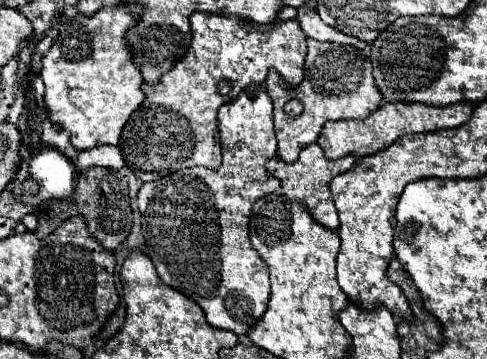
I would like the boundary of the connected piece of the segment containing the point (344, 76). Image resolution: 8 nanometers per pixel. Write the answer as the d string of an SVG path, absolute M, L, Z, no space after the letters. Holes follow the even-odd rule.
M308 40L308 56L306 56L306 72L304 80L298 86L288 86L276 70L268 72L266 92L274 104L274 130L278 146L278 156L292 164L298 154L318 140L322 126L334 120L364 120L370 116L380 104L382 94L374 86L370 50L360 50L360 46L342 46L332 42ZM288 100L300 100L304 104L304 112L298 118L288 118L284 114L284 104Z

